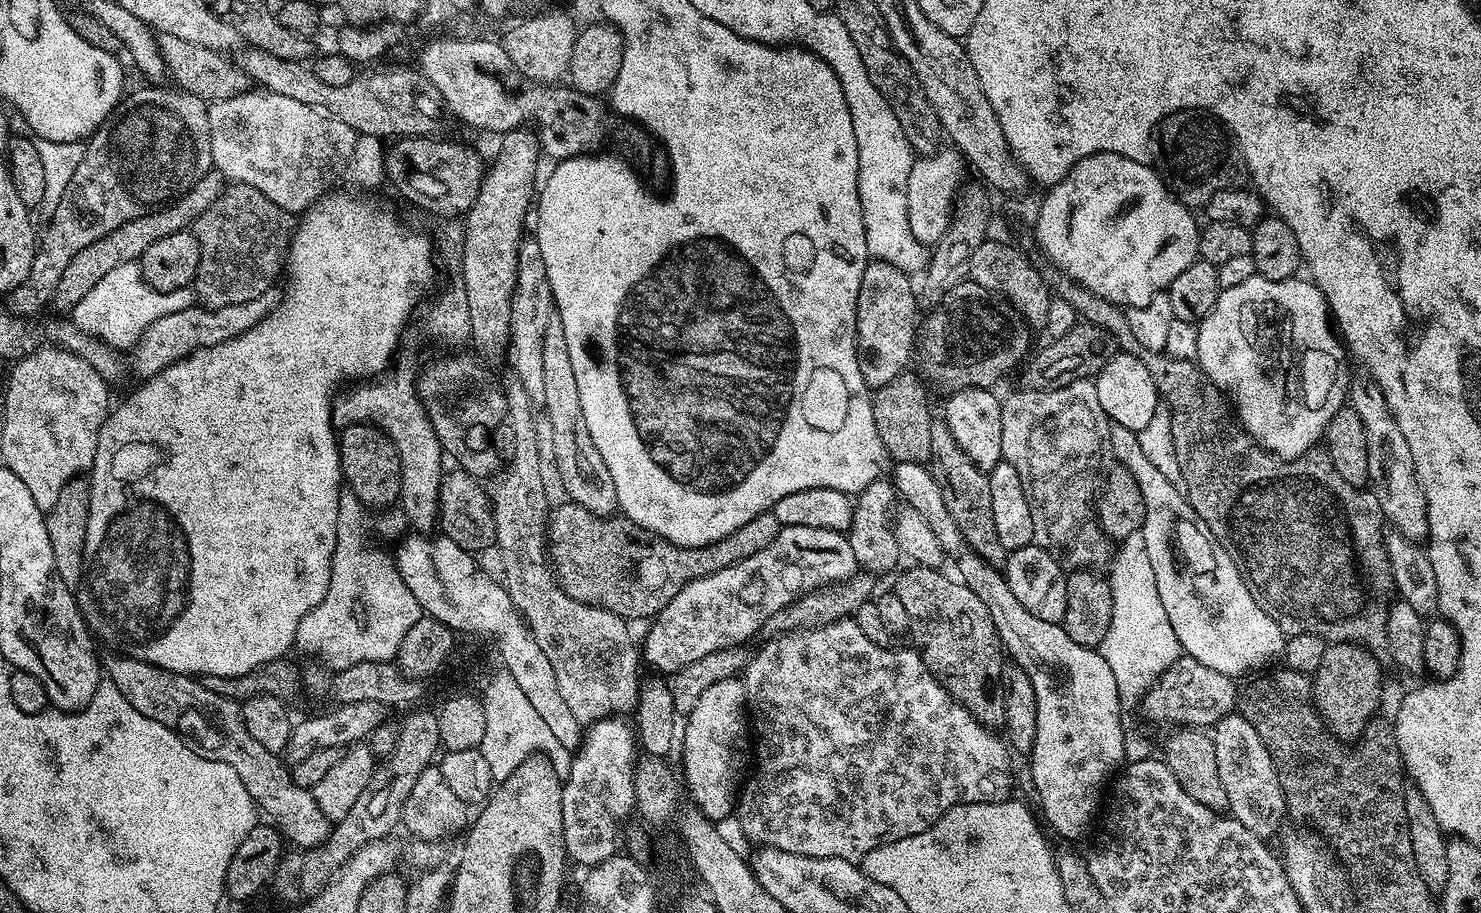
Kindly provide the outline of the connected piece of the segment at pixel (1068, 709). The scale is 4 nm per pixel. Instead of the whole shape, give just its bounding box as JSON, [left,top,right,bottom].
[894,462,1126,836]

